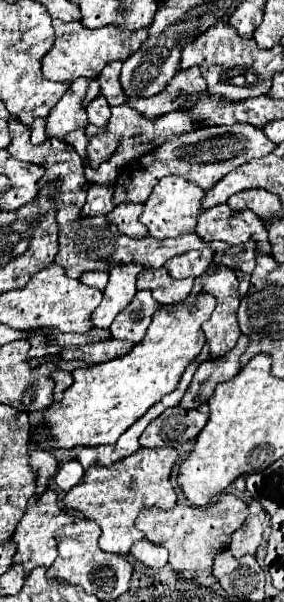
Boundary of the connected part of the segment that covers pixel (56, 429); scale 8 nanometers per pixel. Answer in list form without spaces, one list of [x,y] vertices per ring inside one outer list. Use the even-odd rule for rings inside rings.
[[[206,292],[198,296],[196,312],[190,312],[184,302],[174,304],[174,310],[162,306],[152,316],[144,340],[132,348],[132,354],[98,366],[76,368],[72,372],[74,384],[64,392],[62,400],[44,410],[44,424],[50,428],[50,446],[70,450],[76,446],[116,444],[120,434],[176,388],[184,368],[204,346],[202,324],[210,318],[212,310],[214,298]]]

